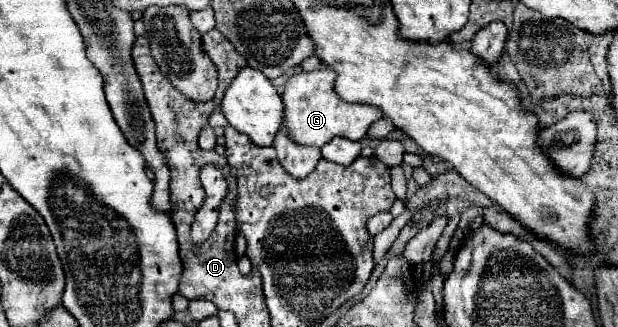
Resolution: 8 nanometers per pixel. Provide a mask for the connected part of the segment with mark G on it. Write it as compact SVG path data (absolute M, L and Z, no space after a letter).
M319 68L313 72L299 72L291 76L285 84L283 92L283 126L289 130L289 136L295 142L305 146L325 146L335 136L345 136L349 140L363 140L373 122L377 122L383 114L377 106L369 104L351 104L337 96L335 92L337 72L331 68Z

